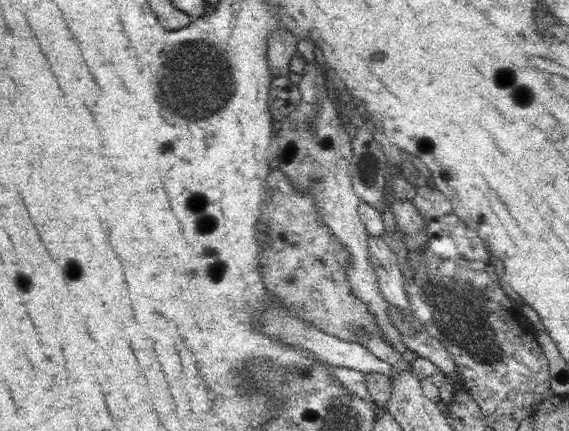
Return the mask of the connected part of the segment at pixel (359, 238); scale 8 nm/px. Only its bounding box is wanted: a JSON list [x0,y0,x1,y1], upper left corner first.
[272,62,410,358]

